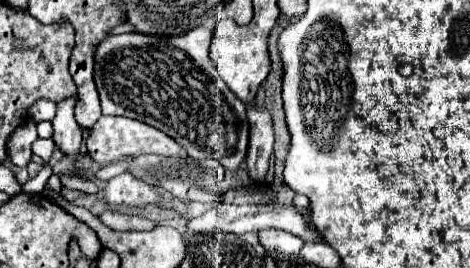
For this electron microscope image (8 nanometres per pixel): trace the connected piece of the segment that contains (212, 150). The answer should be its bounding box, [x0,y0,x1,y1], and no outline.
[95,26,249,172]

